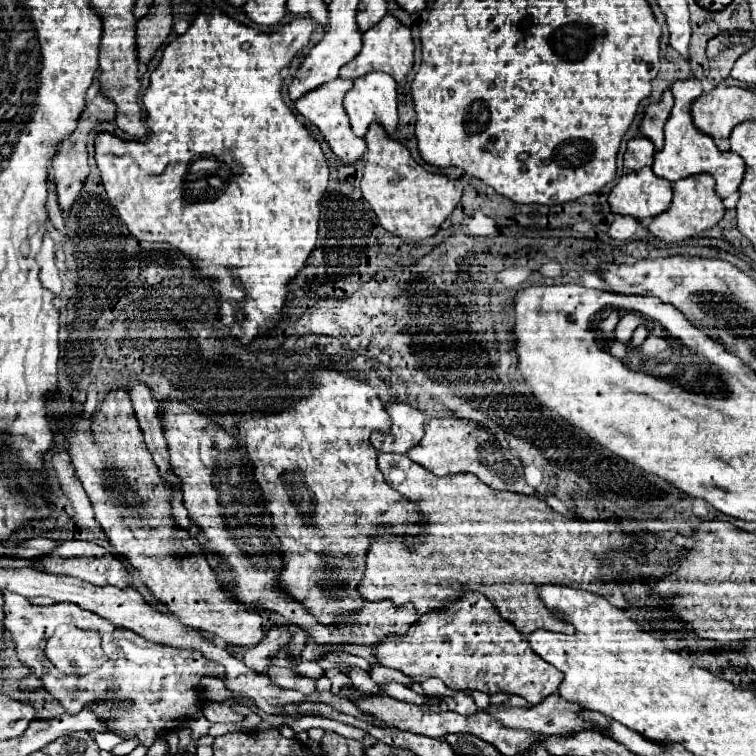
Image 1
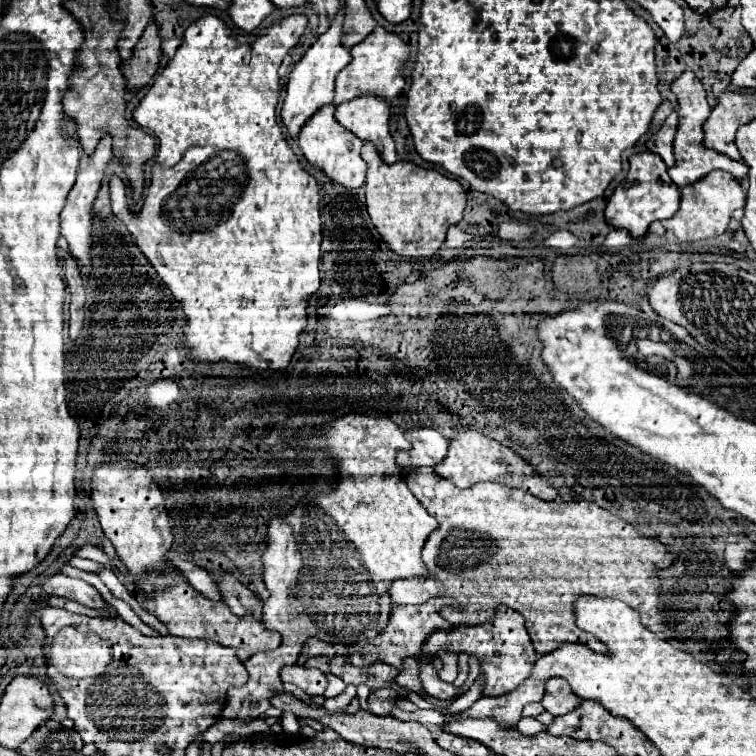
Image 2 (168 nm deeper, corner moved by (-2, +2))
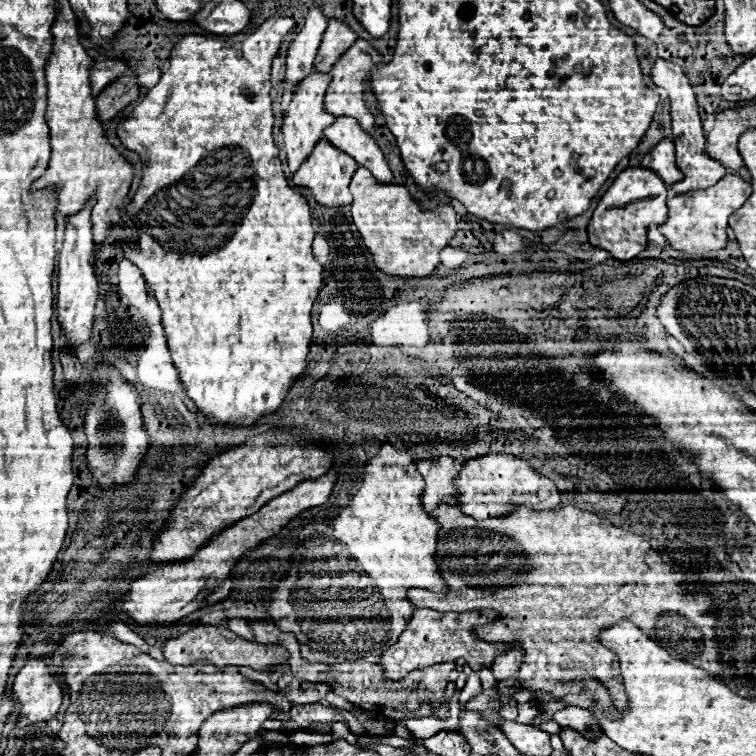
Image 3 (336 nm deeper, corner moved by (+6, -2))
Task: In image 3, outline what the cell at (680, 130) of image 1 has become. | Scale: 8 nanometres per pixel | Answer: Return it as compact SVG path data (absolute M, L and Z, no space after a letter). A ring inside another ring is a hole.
M657 58L653 68L651 68L651 80L655 82L655 86L665 88L667 94L669 94L677 166L685 174L685 178L681 182L677 182L675 186L671 186L671 190L675 194L685 194L685 192L693 192L693 190L711 188L715 182L719 182L725 176L725 168L723 168L723 164L719 164L717 160L711 160L705 154L705 136L703 136L703 128L701 128L697 100L695 100L695 92L693 92L691 84L689 84L685 72L677 64L673 64L669 60L663 60L663 58Z

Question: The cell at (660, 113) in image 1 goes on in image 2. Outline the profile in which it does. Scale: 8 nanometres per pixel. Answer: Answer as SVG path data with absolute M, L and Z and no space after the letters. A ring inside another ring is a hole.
M671 112L663 126L647 140L647 148L663 158L667 166L673 164L673 136L677 130L677 112Z

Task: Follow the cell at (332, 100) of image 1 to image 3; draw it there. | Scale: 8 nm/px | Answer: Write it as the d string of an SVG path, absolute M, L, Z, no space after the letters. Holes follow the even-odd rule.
M325 140L319 142L319 148L307 158L307 162L301 164L299 172L293 176L293 184L299 188L309 188L315 202L321 206L349 206L351 204L351 192L349 192L349 182L357 170L357 164L345 154L339 152L337 148L331 148Z

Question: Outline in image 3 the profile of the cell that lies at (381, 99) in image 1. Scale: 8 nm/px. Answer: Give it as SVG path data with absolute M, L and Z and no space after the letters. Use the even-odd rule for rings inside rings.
M349 116L335 118L335 124L325 132L325 140L337 150L349 154L359 166L365 166L381 184L391 184L393 176L383 152L375 140L359 128L359 122Z

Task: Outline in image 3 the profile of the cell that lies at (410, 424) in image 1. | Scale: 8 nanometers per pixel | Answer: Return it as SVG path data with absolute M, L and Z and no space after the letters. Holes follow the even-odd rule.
M439 458L439 460L421 460L417 462L419 474L425 478L425 494L423 494L423 508L433 514L433 510L441 504L453 504L459 506L459 490L455 488L453 480L457 478L461 466L459 462L451 458Z

